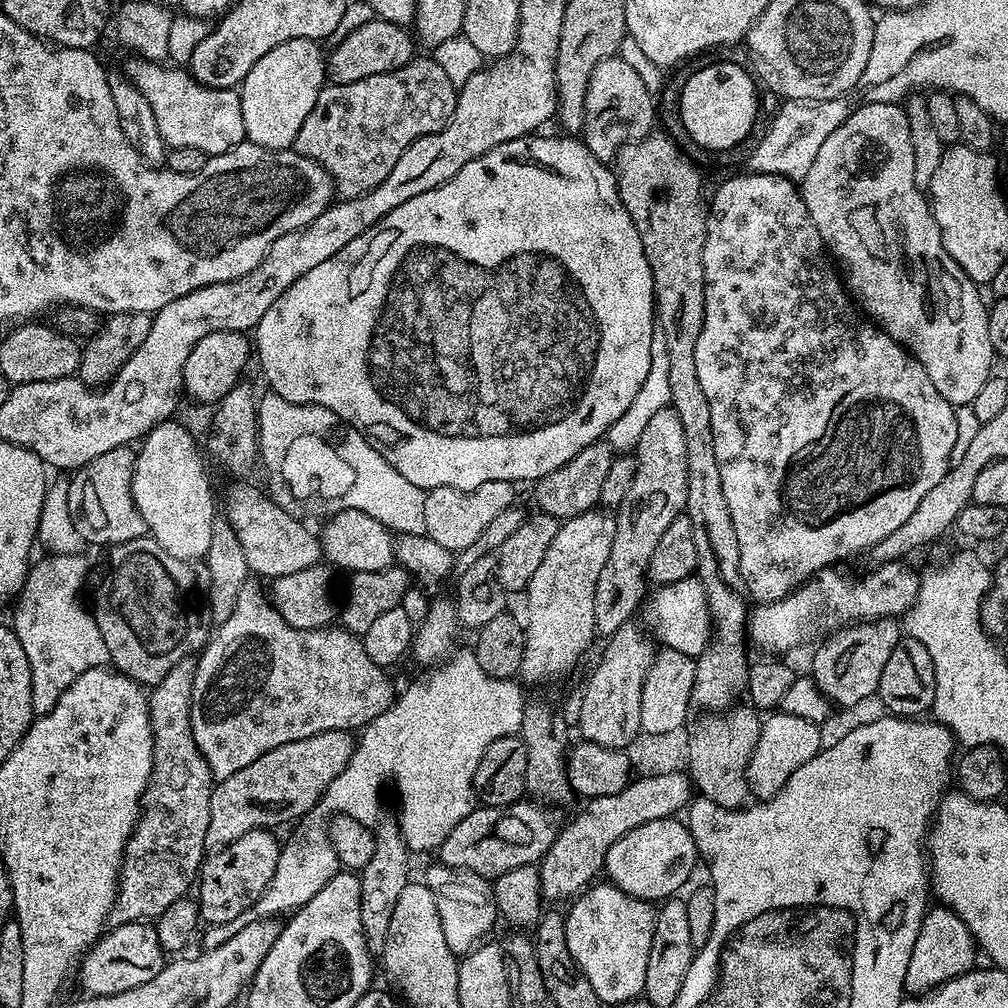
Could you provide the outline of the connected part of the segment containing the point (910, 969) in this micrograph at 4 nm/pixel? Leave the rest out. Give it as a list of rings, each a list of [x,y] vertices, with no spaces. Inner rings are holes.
[[[929,907],[918,930],[918,938],[914,938],[914,950],[910,950],[910,966],[906,966],[904,979],[905,993],[927,994],[939,988],[941,984],[973,971],[977,963],[976,956],[978,957],[978,945],[966,922],[962,922],[962,918],[949,908]]]

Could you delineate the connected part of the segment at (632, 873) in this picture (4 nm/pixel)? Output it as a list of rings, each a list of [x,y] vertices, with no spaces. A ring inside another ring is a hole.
[[[680,818],[646,822],[627,832],[610,850],[604,859],[603,871],[607,879],[626,894],[639,900],[663,902],[675,897],[676,892],[692,876],[698,865],[696,843],[687,823]]]

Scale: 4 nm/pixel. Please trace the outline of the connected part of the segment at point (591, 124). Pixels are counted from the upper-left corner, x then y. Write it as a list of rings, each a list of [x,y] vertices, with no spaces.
[[[618,54],[597,64],[586,88],[585,118],[582,129],[584,145],[594,158],[605,162],[615,161],[626,145],[641,140],[653,131],[656,108],[652,105],[653,93],[646,90],[642,78]]]

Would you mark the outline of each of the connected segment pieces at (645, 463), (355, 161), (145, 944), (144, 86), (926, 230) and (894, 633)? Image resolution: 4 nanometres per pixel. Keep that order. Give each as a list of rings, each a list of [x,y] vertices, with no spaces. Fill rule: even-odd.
[[[669,406],[650,418],[646,430],[642,430],[642,438],[638,438],[634,455],[634,482],[615,513],[616,533],[610,558],[606,558],[606,566],[602,566],[602,574],[598,574],[598,586],[594,590],[594,622],[597,633],[604,638],[629,623],[636,607],[639,604],[641,607],[645,601],[644,584],[650,558],[666,526],[670,526],[686,506],[686,437],[682,434],[682,422],[675,410]]]
[[[413,58],[406,66],[398,66],[398,70],[390,70],[386,74],[370,74],[370,78],[362,78],[362,82],[325,83],[324,89],[318,94],[314,110],[310,110],[306,122],[302,122],[302,130],[298,130],[294,151],[326,169],[339,199],[356,200],[374,190],[374,186],[382,183],[390,170],[394,170],[398,158],[406,154],[410,145],[426,134],[443,130],[454,114],[457,85],[452,84],[449,75],[433,58],[420,59]]]
[[[151,923],[118,924],[111,930],[112,933],[109,931],[91,945],[79,965],[80,984],[89,996],[109,996],[122,994],[122,990],[134,990],[142,986],[142,982],[150,982],[154,974],[164,969],[166,953]]]
[[[132,58],[126,69],[128,79],[153,107],[163,139],[165,136],[245,136],[239,91],[208,88],[199,84],[191,71],[168,66],[164,62]]]
[[[900,104],[860,105],[850,114],[850,118],[846,118],[846,122],[842,122],[842,126],[838,126],[838,130],[834,130],[834,134],[830,134],[830,138],[826,138],[826,142],[822,142],[822,150],[818,150],[813,164],[810,165],[810,174],[806,174],[806,178],[799,185],[799,190],[818,234],[824,239],[825,249],[838,261],[846,291],[857,309],[877,328],[881,328],[887,336],[894,338],[894,342],[898,342],[918,361],[922,370],[930,374],[930,382],[934,382],[938,394],[942,394],[946,402],[954,406],[971,405],[972,400],[978,398],[978,390],[986,386],[989,376],[994,372],[992,368],[994,353],[988,329],[988,308],[980,301],[981,289],[960,269],[958,262],[954,262],[954,258],[946,254],[946,246],[942,246],[942,234],[938,230],[938,222],[932,216],[929,197],[920,192],[914,182],[914,146],[910,146],[910,122],[906,118],[903,107]]]
[[[892,618],[862,620],[837,627],[813,654],[811,679],[816,681],[821,694],[839,707],[841,704],[844,708],[852,708],[871,696],[873,699],[879,693],[882,670],[890,659],[890,650],[894,650],[901,635],[901,625]]]

